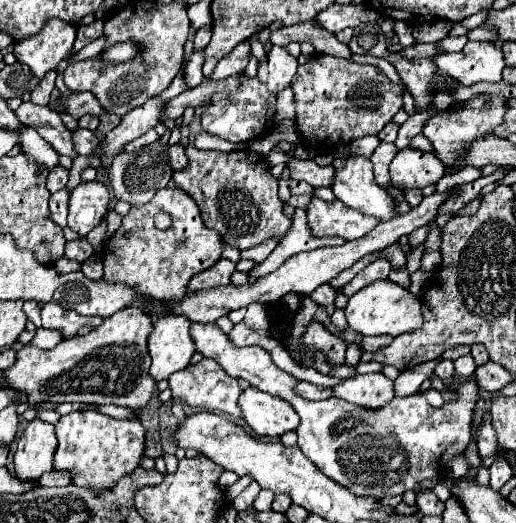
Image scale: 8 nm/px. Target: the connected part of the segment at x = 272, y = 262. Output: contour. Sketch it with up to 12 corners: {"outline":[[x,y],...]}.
{"outline":[[297,208],[289,236],[248,276],[263,277],[289,256],[321,246],[340,246],[340,237],[313,236],[307,214]]}

